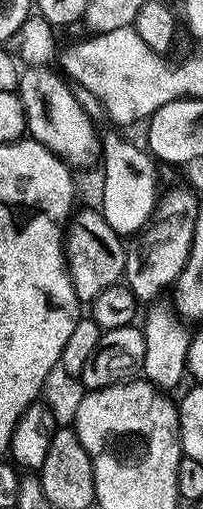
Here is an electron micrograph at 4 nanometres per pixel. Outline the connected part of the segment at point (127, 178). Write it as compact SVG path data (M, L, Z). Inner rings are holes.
M122 134L105 135L101 141L103 195L99 209L106 223L121 237L132 236L149 219L157 202L154 160L146 151L132 145Z

